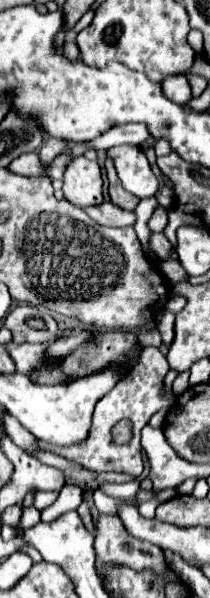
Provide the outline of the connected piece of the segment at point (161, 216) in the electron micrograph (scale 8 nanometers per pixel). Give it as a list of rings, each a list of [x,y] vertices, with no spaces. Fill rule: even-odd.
[[[158,207],[156,213],[152,215],[152,219],[148,221],[148,227],[150,227],[150,231],[162,233],[162,229],[166,227],[166,221],[168,221],[168,217],[166,217],[166,209],[164,209],[164,207]]]

